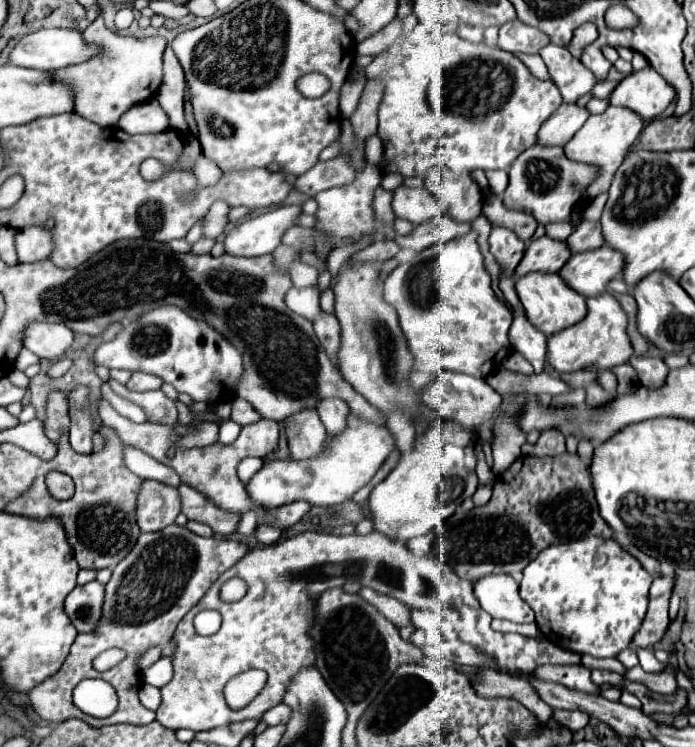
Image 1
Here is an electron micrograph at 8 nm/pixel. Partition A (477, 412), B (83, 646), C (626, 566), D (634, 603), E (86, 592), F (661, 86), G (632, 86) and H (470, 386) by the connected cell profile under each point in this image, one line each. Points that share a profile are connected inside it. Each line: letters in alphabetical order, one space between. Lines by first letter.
A H
B
C D
E
F G

